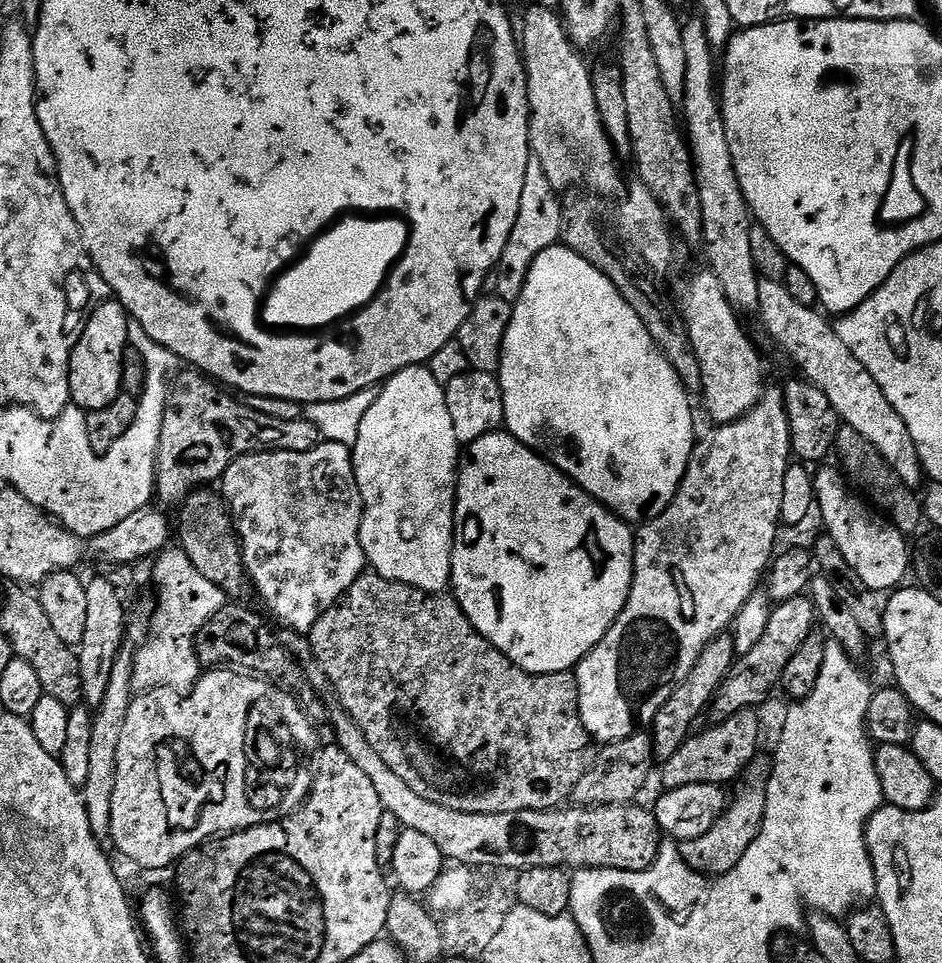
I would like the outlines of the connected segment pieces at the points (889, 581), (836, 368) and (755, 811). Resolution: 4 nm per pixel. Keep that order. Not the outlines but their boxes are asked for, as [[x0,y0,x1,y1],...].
[[780,464,910,592],[758,279,922,485],[680,754,773,878]]

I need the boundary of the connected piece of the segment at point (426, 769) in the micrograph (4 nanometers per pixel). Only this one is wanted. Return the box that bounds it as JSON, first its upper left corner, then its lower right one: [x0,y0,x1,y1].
[316,570,594,813]

